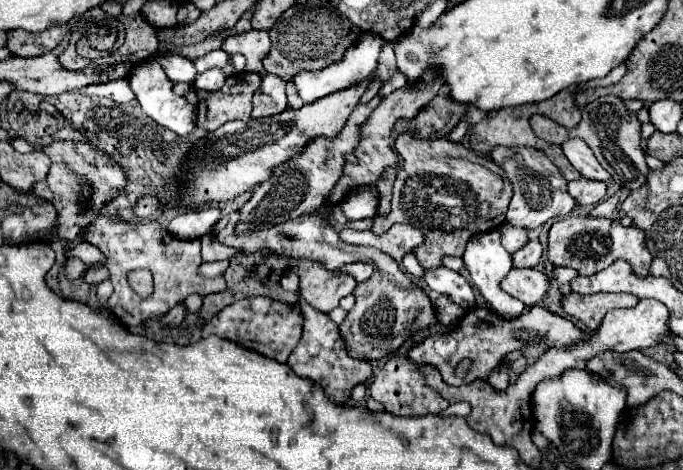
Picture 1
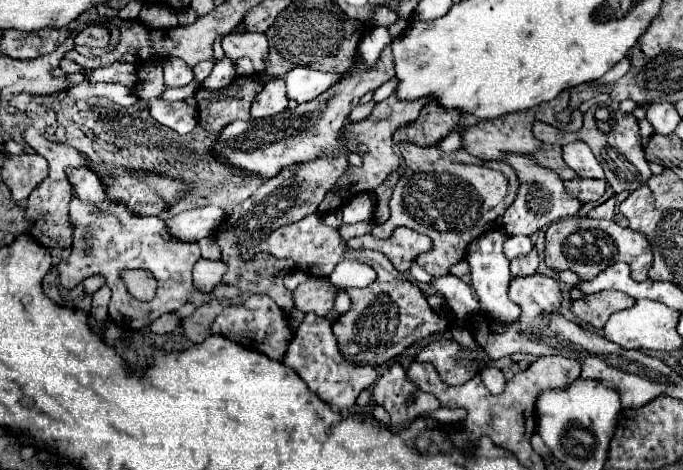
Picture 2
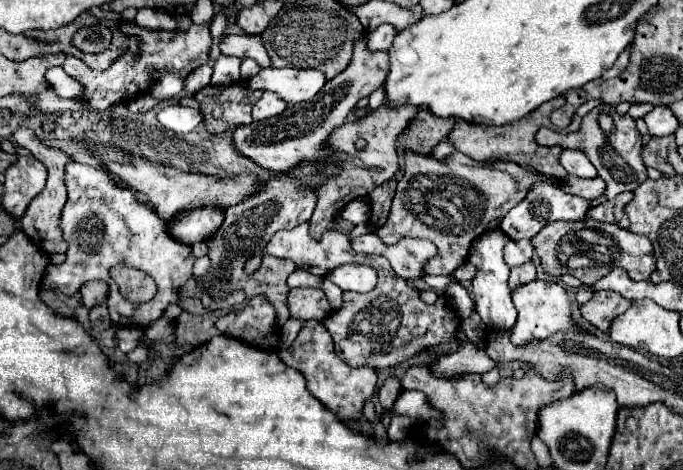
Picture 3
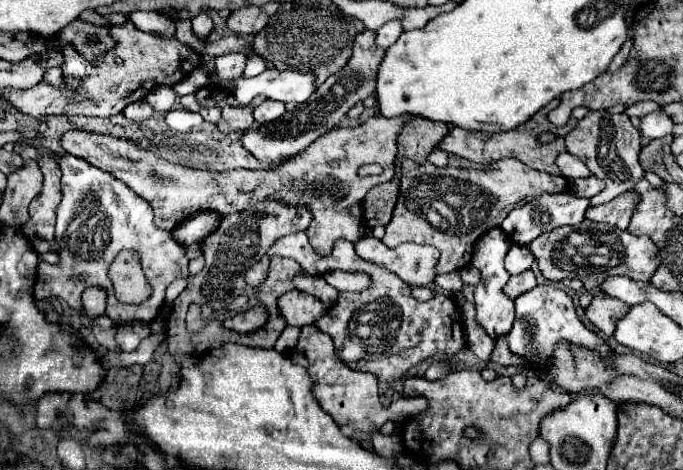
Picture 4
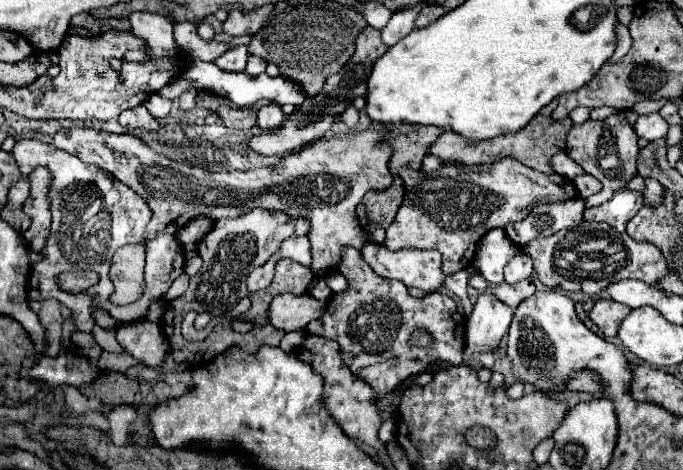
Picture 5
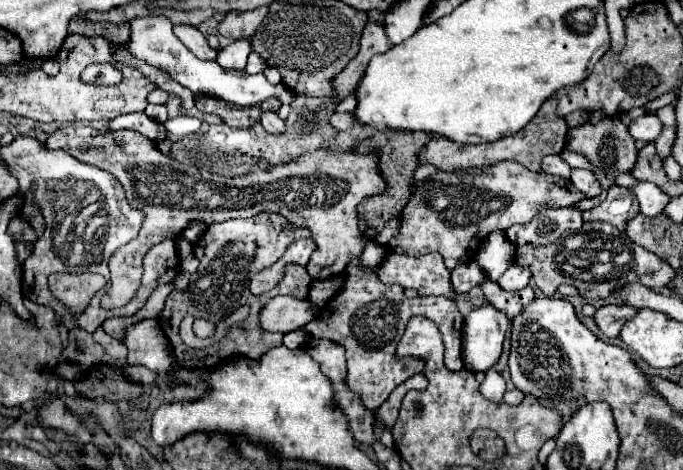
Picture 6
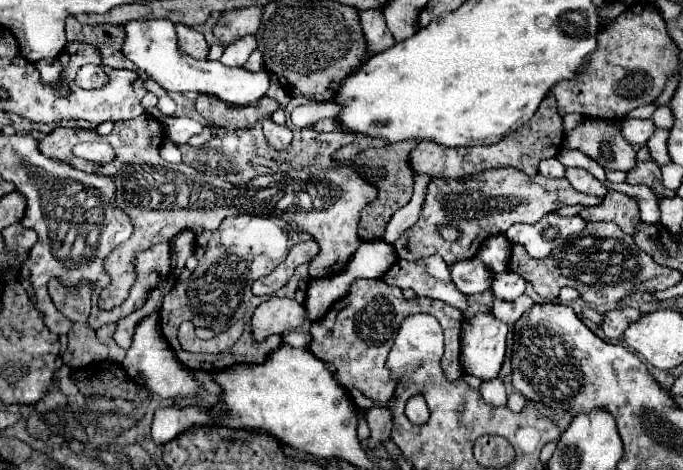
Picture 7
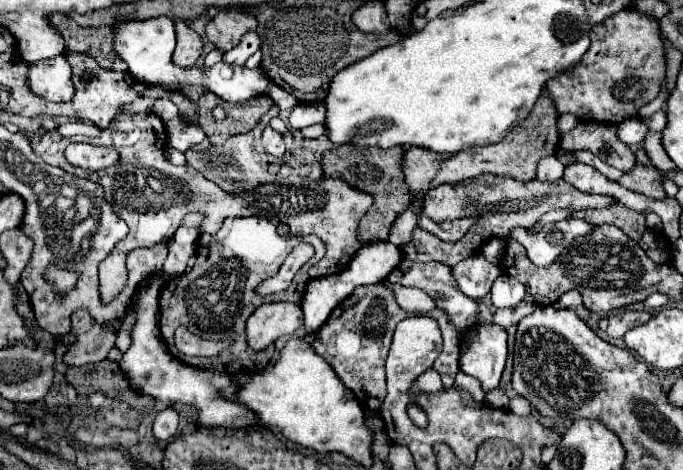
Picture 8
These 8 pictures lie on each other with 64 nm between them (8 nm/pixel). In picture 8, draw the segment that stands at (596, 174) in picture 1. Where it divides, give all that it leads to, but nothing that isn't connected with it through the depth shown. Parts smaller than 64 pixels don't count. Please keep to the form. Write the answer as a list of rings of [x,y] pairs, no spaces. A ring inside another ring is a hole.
[[[548,156],[538,162],[536,178],[540,182],[554,182],[554,180],[562,178],[562,172],[564,172],[564,164],[556,156]]]

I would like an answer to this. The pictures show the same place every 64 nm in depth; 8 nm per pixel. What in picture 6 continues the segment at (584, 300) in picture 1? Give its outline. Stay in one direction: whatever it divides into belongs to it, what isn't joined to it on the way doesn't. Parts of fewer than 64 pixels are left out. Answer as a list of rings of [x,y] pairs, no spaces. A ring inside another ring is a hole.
[[[608,304],[608,306],[602,306],[596,310],[594,320],[606,338],[616,338],[622,330],[624,322],[628,322],[634,316],[636,316],[636,308],[632,308],[632,306]]]

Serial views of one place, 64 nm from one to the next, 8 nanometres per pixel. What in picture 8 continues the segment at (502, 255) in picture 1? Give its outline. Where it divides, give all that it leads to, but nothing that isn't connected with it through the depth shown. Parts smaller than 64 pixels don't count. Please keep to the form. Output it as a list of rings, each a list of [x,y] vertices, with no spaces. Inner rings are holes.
[[[488,240],[488,244],[482,248],[486,260],[492,260],[494,264],[500,262],[500,252],[504,252],[504,240]],[[476,324],[462,336],[460,370],[480,380],[484,394],[488,394],[500,384],[506,354],[506,330],[496,324]]]

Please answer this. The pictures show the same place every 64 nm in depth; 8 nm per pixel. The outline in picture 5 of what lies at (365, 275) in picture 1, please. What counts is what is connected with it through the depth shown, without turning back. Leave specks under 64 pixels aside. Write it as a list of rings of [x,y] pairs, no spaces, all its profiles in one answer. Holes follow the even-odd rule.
[[[330,272],[328,276],[324,276],[324,280],[332,292],[342,292],[348,288],[348,280],[340,272]]]

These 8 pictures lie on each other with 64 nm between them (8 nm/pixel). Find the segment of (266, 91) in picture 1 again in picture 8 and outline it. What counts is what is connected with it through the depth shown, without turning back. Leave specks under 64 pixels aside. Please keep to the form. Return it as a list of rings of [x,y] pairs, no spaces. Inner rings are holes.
[[[266,126],[266,128],[264,128],[264,136],[262,136],[262,146],[264,146],[266,154],[270,154],[270,156],[274,156],[274,158],[280,158],[280,156],[282,156],[284,152],[286,152],[282,134],[278,134],[278,132],[276,132],[276,130],[272,130],[270,126]]]

